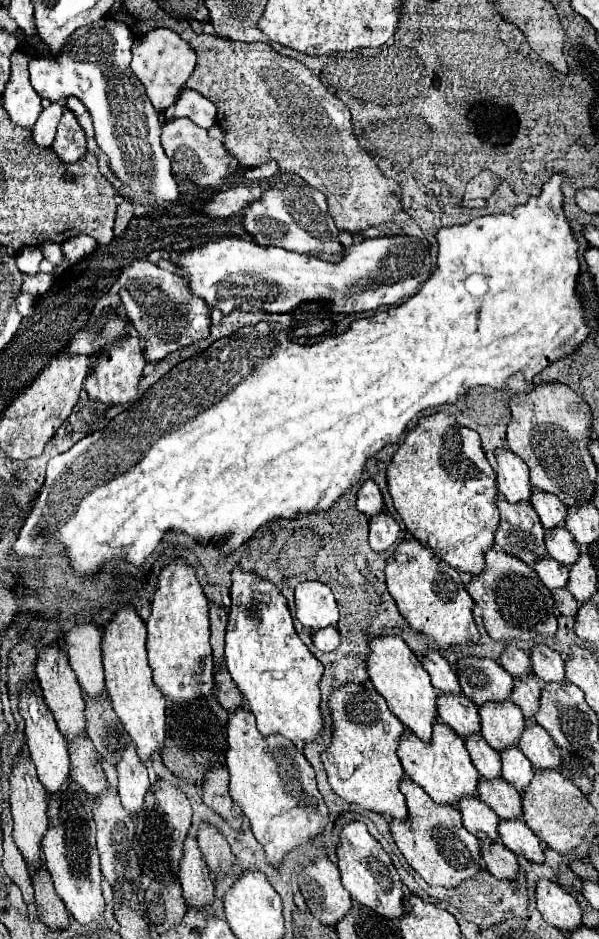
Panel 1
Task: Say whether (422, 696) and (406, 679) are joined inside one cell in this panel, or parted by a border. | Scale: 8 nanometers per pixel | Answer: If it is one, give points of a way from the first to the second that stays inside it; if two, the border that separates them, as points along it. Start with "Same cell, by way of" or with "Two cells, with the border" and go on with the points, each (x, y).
Same cell, by way of (417, 686)

